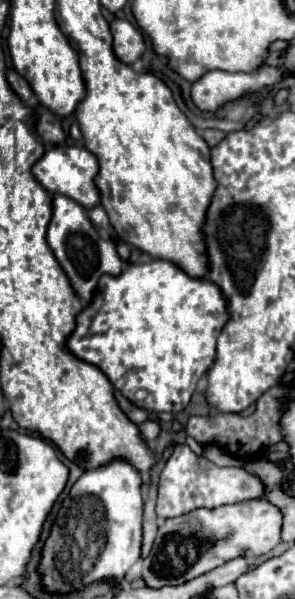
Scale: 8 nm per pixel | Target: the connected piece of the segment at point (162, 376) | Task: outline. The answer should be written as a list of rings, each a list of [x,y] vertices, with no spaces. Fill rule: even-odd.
[[[168,260],[132,264],[120,276],[104,274],[94,290],[92,302],[76,316],[76,328],[66,348],[88,364],[98,366],[108,380],[130,402],[148,412],[180,412],[190,402],[198,380],[208,372],[216,356],[216,338],[228,320],[226,300],[208,278],[190,278]]]

